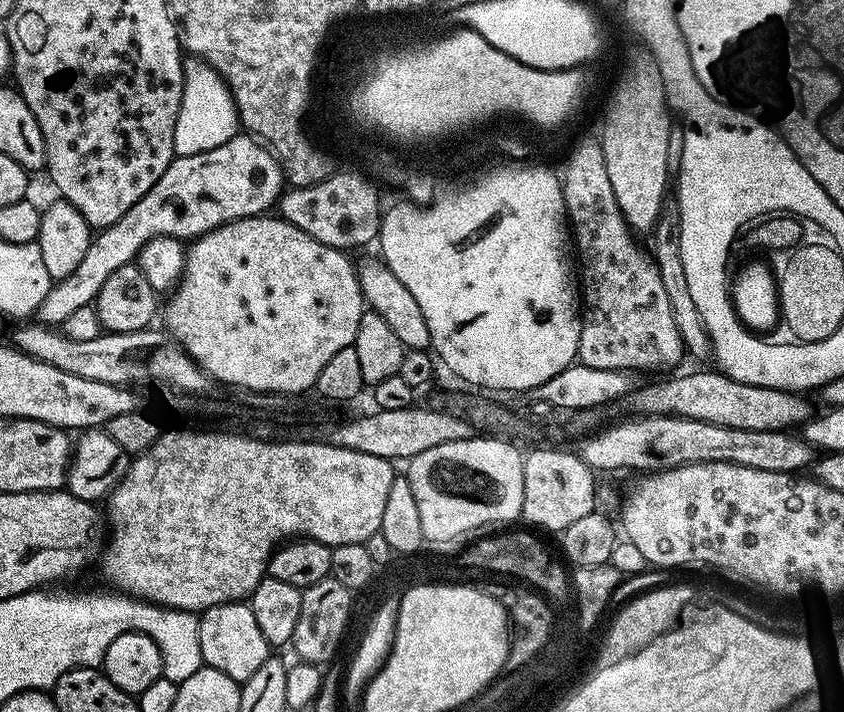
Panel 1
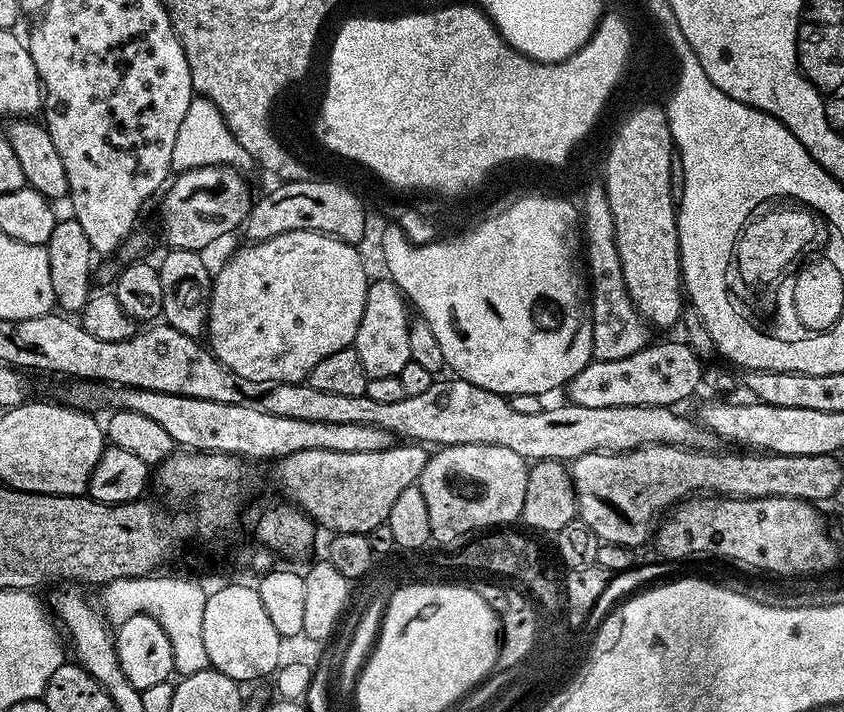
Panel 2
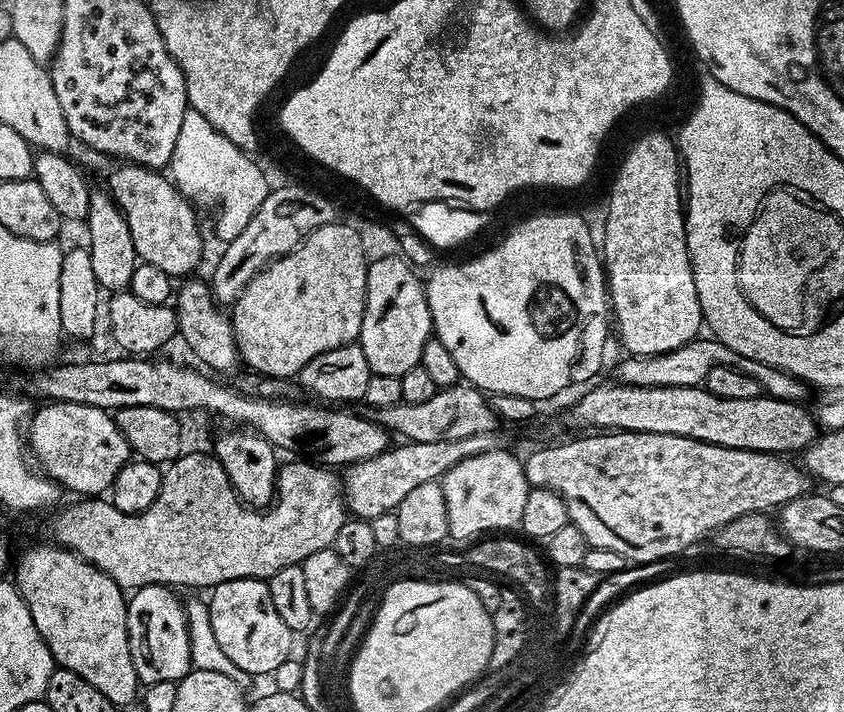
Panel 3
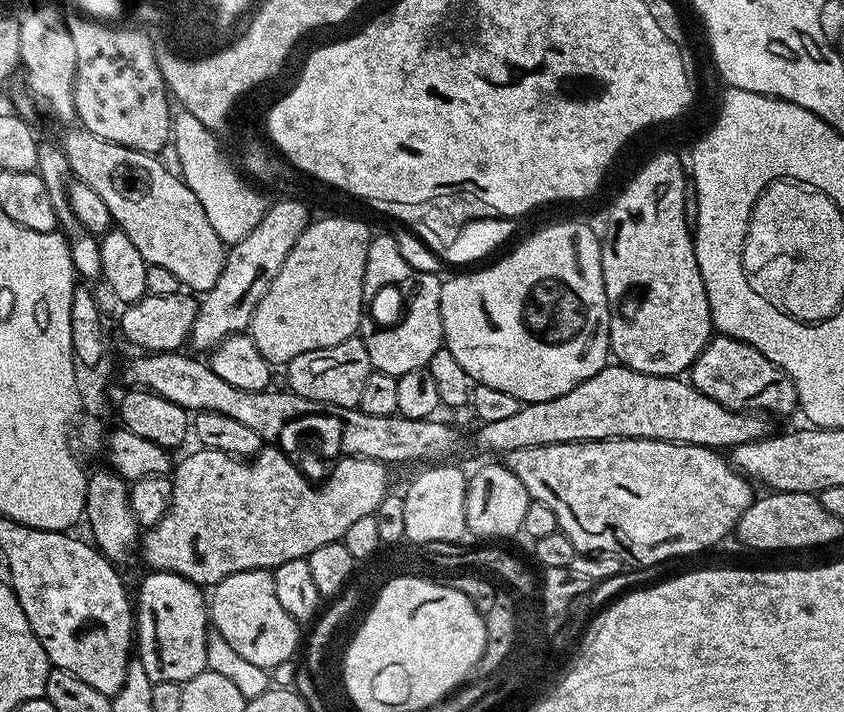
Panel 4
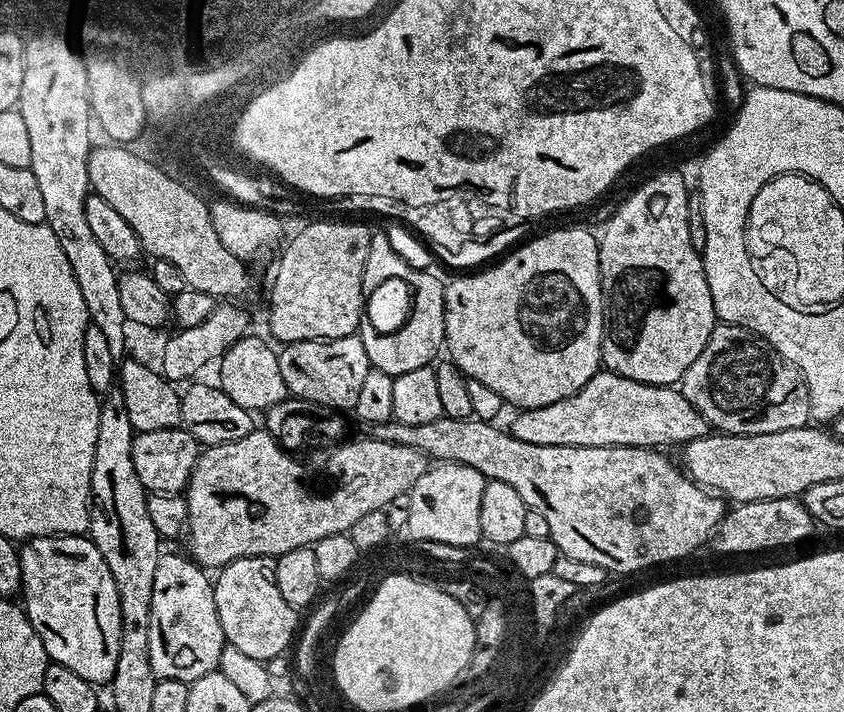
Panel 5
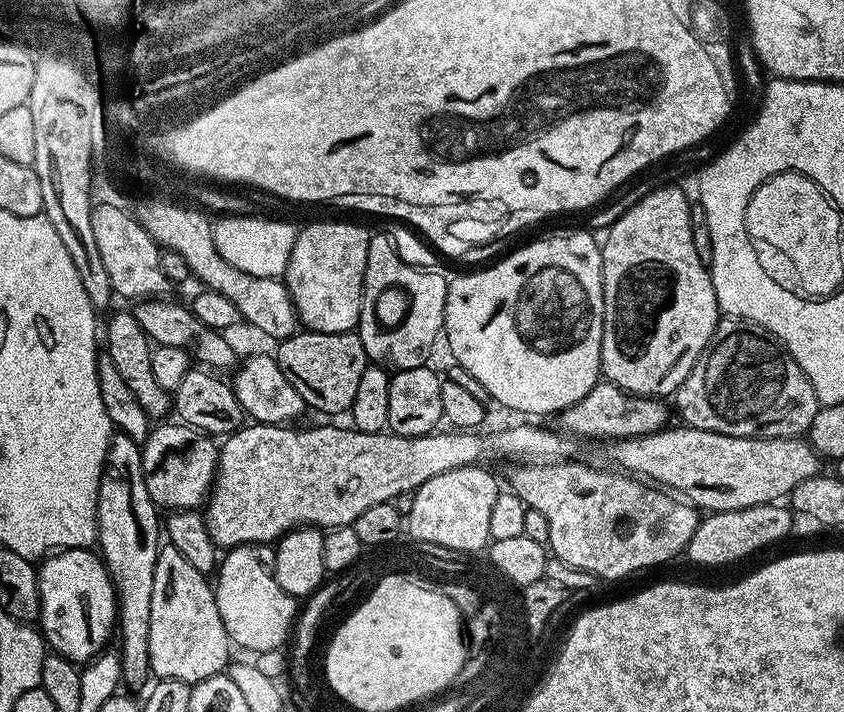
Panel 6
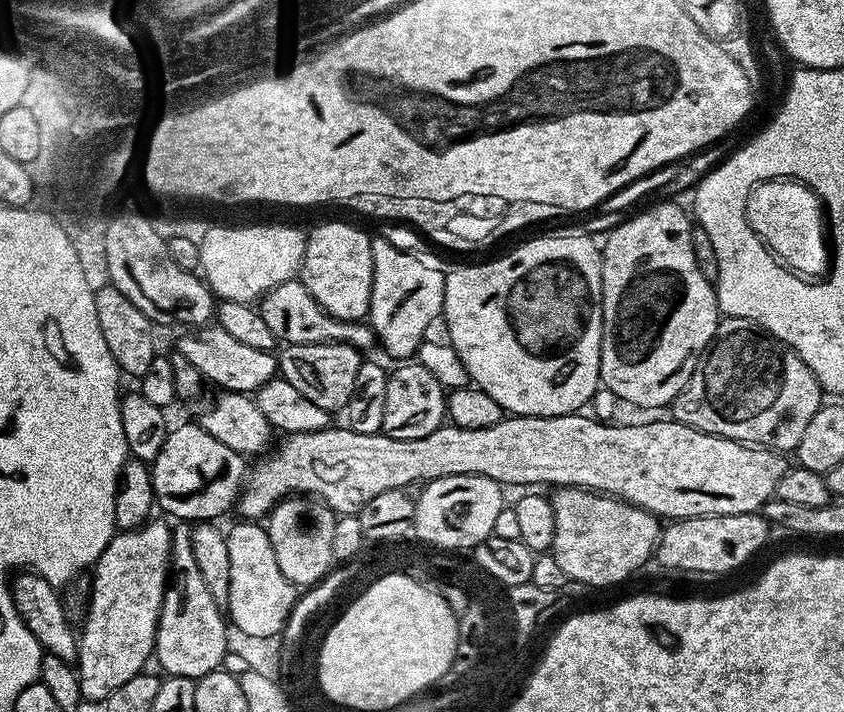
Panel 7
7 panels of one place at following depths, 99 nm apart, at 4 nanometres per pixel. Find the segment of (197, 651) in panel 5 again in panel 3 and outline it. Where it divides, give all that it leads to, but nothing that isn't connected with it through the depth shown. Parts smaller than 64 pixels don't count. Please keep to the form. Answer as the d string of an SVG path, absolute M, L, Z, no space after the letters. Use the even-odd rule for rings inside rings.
M147 584L127 597L126 634L130 642L130 658L144 686L154 682L178 682L193 671L188 614L182 600L180 604L172 592L175 591L163 584Z

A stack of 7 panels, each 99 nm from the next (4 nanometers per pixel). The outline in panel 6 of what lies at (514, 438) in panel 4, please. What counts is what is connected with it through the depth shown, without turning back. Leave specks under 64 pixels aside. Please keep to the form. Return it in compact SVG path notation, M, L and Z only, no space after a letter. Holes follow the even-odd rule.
M598 382L574 406L559 413L558 425L561 433L572 438L585 436L588 440L633 440L639 436L649 436L655 432L663 432L669 427L668 408L663 399L655 396L634 396L611 382Z

